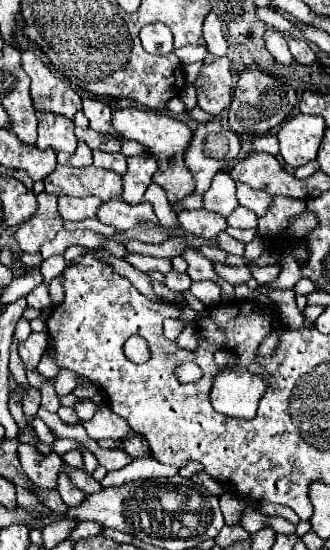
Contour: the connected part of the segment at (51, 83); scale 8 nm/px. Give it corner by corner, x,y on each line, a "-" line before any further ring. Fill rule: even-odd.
37,45
21,51
21,65
31,79
33,107
37,111
53,111
73,119
81,109
81,97
71,85
51,73
51,69
43,63
43,55

